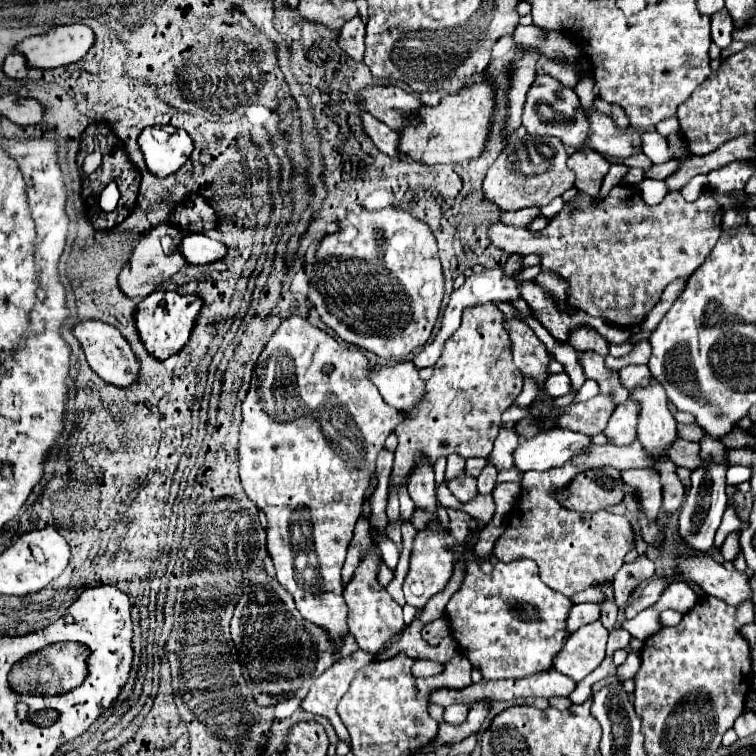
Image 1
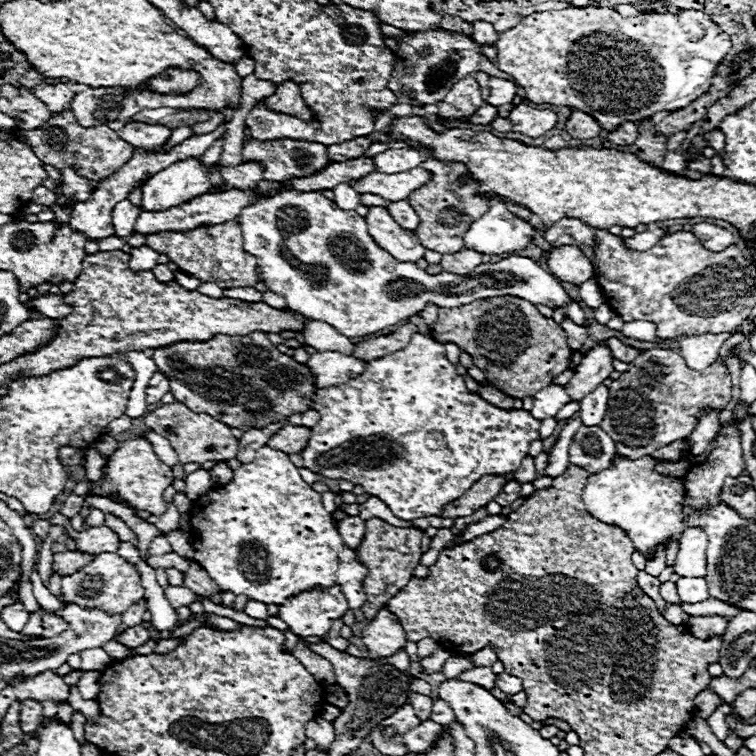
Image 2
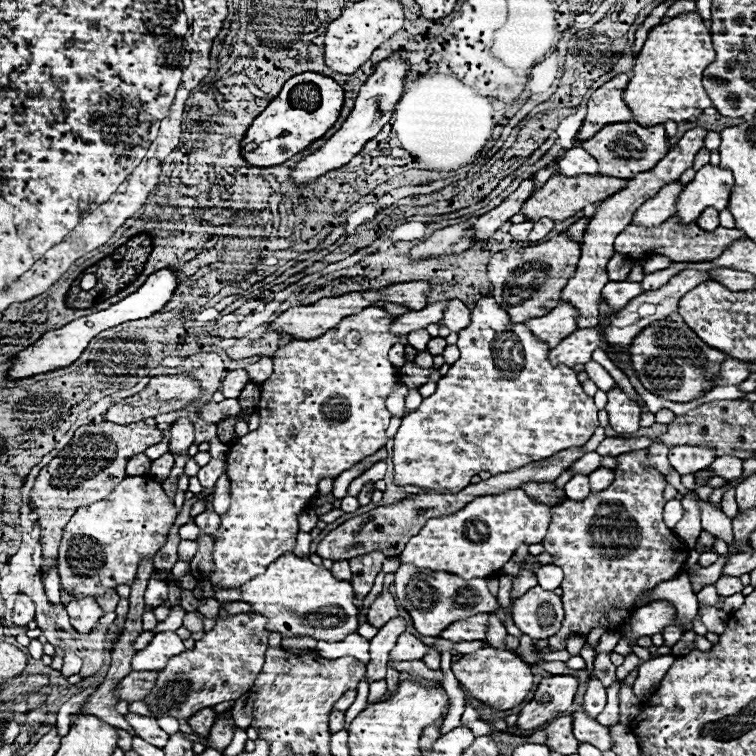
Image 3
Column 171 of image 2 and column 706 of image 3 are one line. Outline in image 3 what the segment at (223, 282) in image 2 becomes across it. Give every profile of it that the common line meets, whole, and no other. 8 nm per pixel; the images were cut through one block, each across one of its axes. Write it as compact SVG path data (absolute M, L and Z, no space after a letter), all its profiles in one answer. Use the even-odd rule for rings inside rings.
M668 218L658 228L640 228L640 226L630 224L622 234L618 234L618 238L614 242L614 248L616 248L616 252L628 254L634 260L646 258L646 256L654 254L656 250L660 250L672 262L700 262L700 260L718 258L728 246L732 246L736 240L742 240L742 238L746 238L746 234L742 234L742 230L738 230L738 228L718 226L714 232L704 232L696 224L682 226L682 224L678 224L676 218Z

